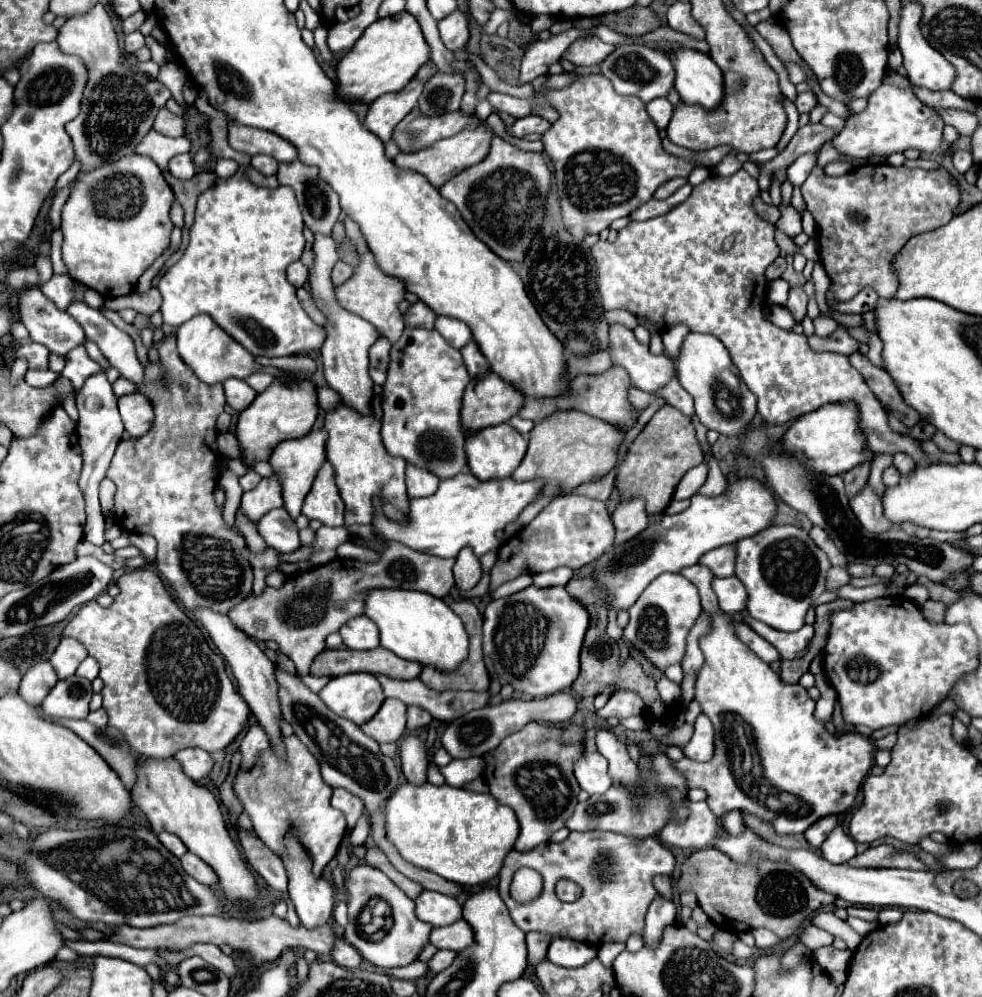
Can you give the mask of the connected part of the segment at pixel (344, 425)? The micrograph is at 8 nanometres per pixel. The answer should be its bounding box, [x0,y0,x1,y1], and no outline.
[323,402,407,524]

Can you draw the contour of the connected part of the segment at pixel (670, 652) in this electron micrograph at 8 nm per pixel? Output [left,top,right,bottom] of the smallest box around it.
[623,574,701,672]

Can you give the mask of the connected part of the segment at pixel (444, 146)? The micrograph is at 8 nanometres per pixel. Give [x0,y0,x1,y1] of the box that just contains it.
[395,122,493,188]

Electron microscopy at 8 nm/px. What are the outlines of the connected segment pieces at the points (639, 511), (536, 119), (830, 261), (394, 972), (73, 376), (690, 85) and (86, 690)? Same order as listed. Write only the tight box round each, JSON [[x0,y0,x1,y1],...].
[[613,498,649,544],[509,116,551,138],[801,164,959,302],[383,962,431,980],[61,346,101,390],[669,50,725,110],[43,676,93,720]]

